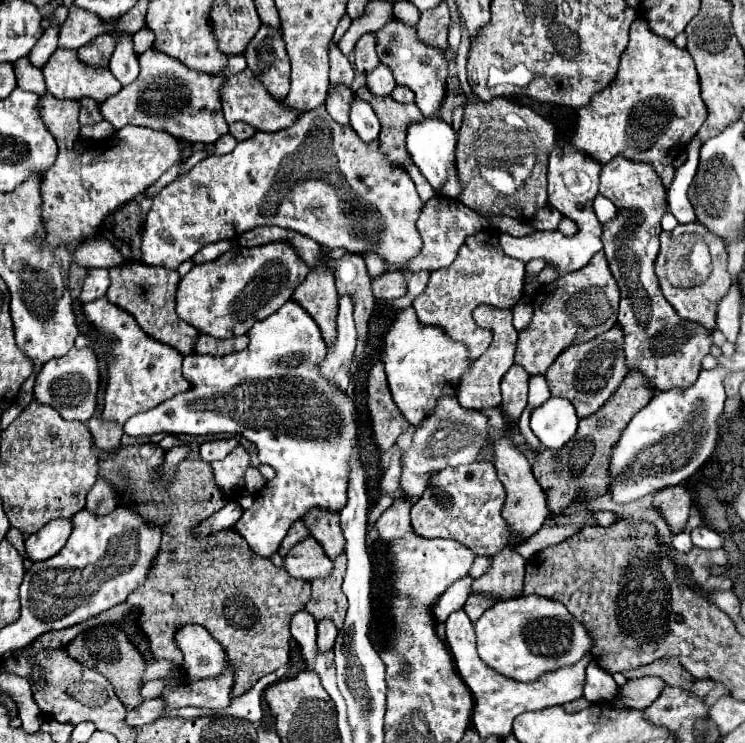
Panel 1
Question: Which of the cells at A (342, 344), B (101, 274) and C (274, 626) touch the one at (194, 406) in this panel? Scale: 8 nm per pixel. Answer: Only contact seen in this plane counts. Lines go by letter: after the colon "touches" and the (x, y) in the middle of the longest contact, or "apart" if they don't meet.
A: touches (326, 376)
B: apart
C: touches (248, 544)

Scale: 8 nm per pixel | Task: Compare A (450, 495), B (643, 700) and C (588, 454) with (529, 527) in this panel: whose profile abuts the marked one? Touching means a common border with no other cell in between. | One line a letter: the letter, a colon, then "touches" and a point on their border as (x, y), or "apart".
A: touches (504, 500)
B: apart
C: touches (540, 487)

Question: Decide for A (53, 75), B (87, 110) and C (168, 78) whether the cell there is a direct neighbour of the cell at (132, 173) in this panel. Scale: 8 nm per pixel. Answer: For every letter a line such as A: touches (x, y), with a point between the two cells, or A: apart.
A: touches (62, 98)
B: touches (77, 113)
C: touches (148, 127)

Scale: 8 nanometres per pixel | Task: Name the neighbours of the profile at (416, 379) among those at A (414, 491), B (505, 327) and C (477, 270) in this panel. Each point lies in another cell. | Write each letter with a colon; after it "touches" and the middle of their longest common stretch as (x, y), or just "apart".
A: touches (435, 407)
B: touches (462, 377)
C: touches (444, 331)

